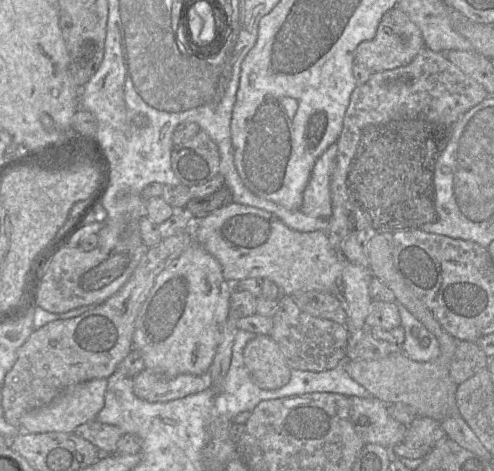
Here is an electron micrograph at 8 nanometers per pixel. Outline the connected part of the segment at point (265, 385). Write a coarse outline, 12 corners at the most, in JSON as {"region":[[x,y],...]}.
{"region":[[270,335],[248,341],[243,358],[261,389],[279,389],[291,368]]}

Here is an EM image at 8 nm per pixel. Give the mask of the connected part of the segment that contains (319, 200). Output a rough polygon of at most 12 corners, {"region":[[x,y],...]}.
{"region":[[331,144],[315,161],[300,210],[332,215],[330,179],[337,156]]}

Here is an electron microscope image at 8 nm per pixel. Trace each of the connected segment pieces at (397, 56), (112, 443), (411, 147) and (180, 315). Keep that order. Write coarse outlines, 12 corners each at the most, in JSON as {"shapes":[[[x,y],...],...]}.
{"shapes":[[[398,7],[384,13],[355,63],[374,71],[408,65],[425,47]],[[94,419],[73,434],[102,454],[114,454],[124,432]],[[453,125],[362,130],[352,200],[374,233],[437,221],[434,171]],[[197,242],[156,277],[133,348],[166,377],[206,373],[233,284]]]}

